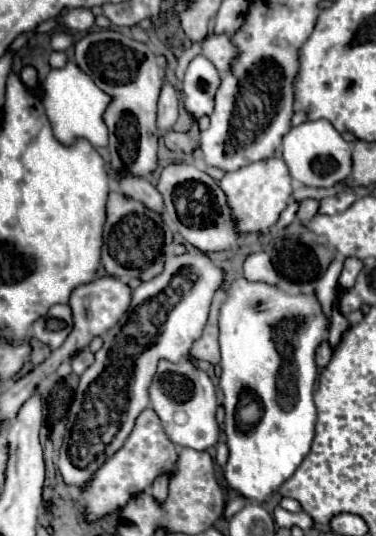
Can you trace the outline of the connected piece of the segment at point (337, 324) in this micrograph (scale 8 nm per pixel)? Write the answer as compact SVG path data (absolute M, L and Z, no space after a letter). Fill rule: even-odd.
M337 295L333 301L333 315L331 315L331 329L329 329L329 343L331 343L331 347L335 347L339 343L341 335L349 327L347 319L343 315L339 315L338 305L341 297L341 295Z

